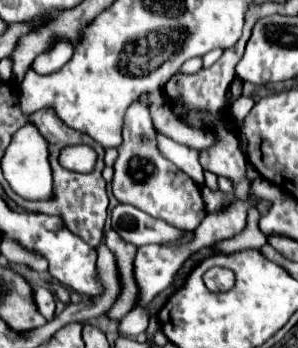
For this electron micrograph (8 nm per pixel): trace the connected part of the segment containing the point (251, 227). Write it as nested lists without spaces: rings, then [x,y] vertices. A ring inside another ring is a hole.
[[[252,206],[248,210],[248,218],[246,218],[246,226],[242,232],[238,232],[234,238],[226,238],[218,244],[212,246],[214,254],[234,254],[246,248],[260,248],[262,244],[267,243],[267,237],[260,232],[258,228],[258,220],[260,220],[260,212],[256,206]]]

